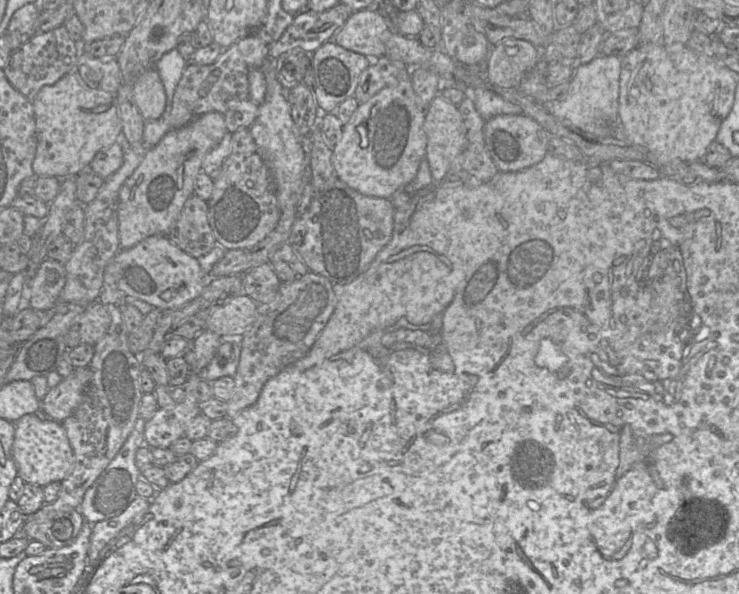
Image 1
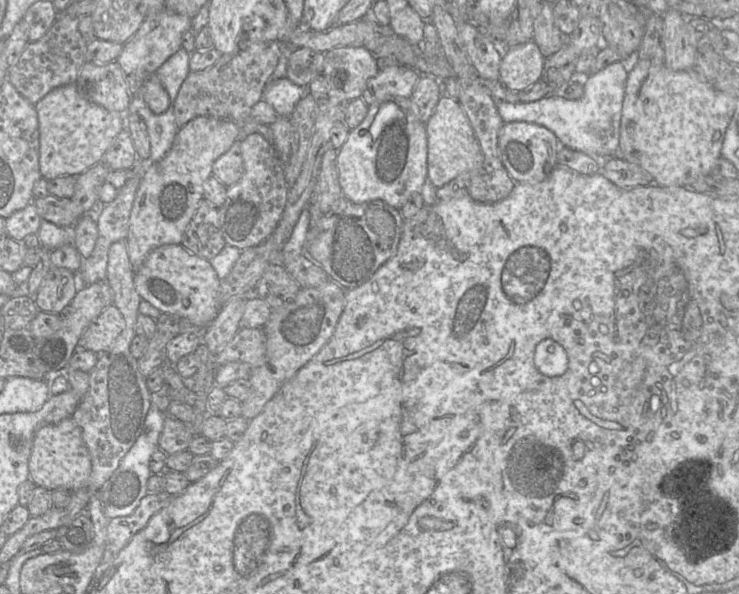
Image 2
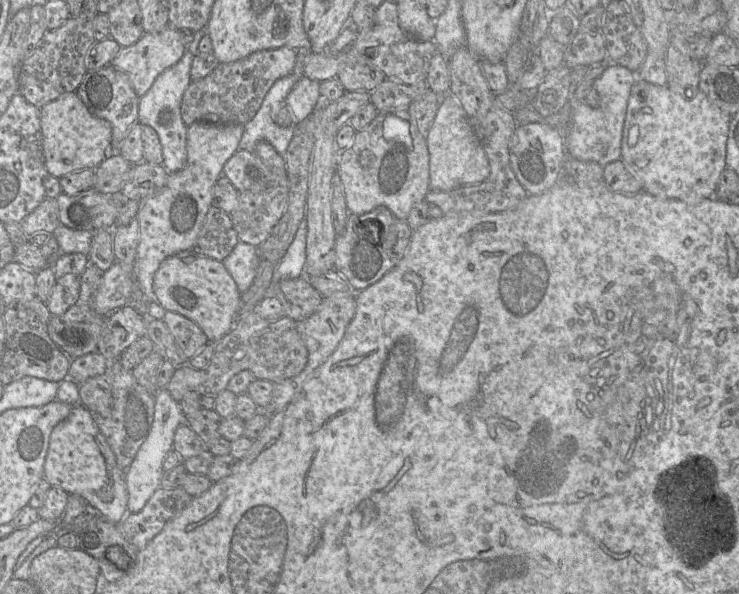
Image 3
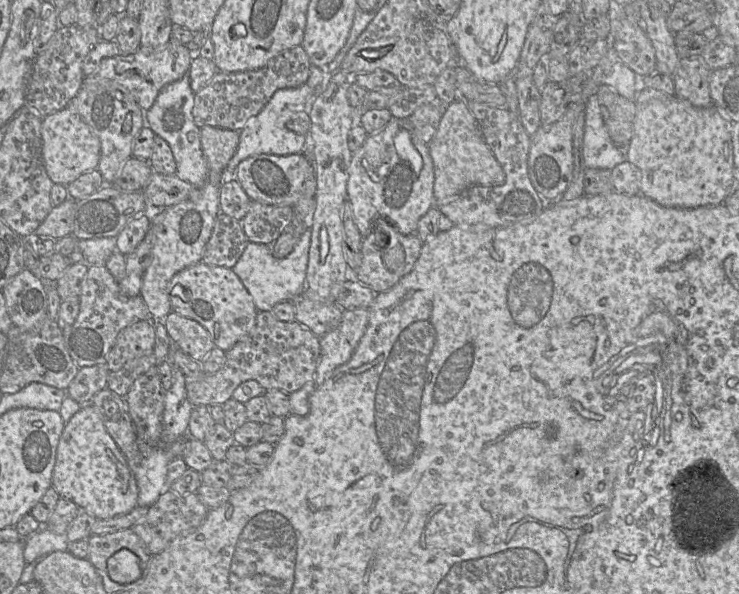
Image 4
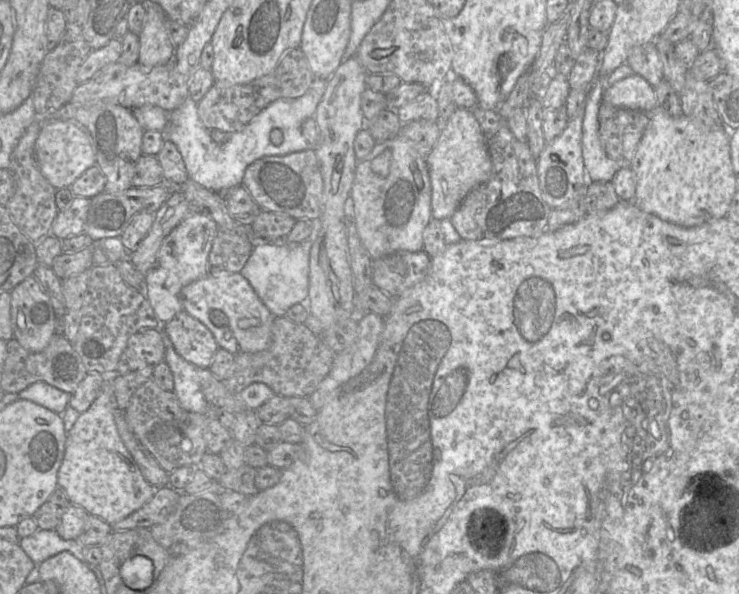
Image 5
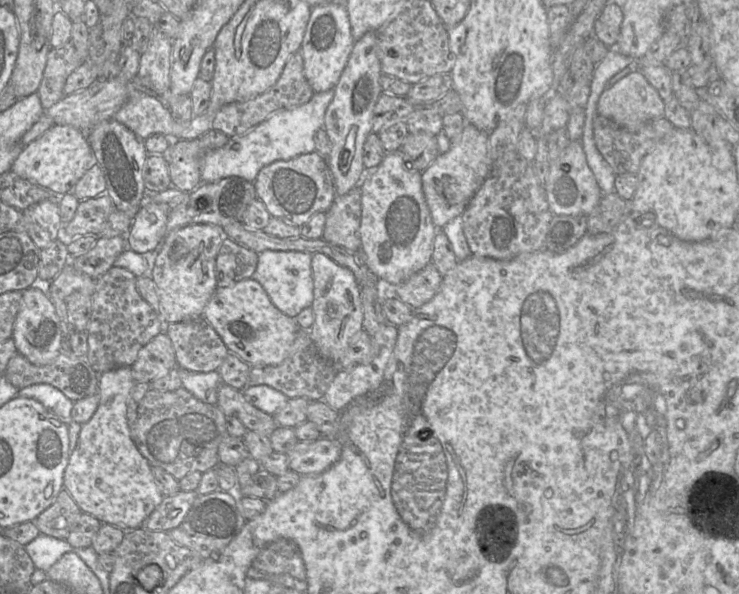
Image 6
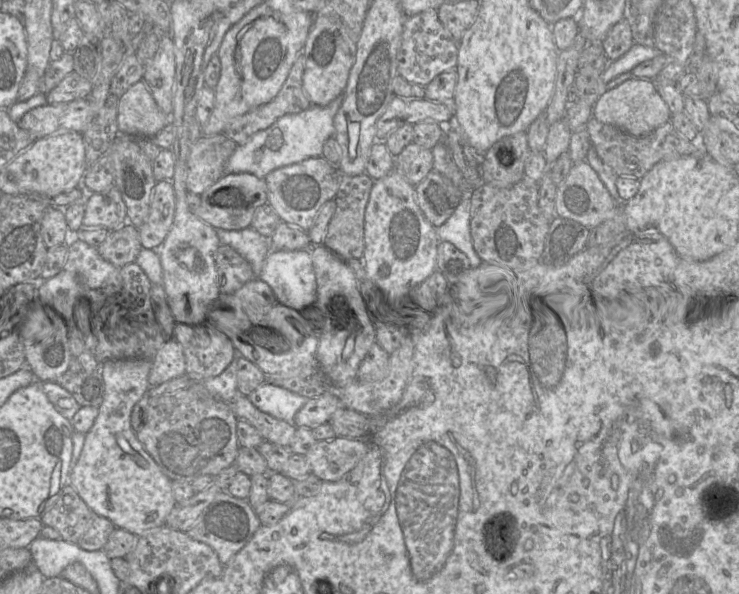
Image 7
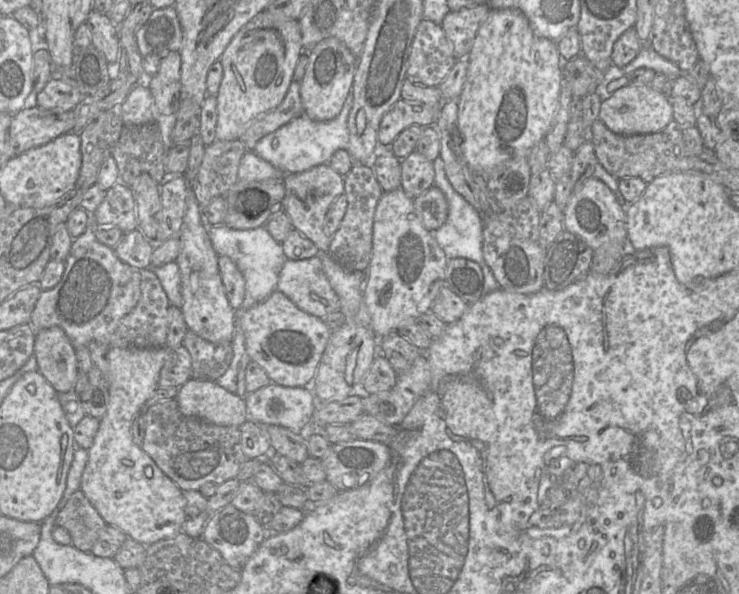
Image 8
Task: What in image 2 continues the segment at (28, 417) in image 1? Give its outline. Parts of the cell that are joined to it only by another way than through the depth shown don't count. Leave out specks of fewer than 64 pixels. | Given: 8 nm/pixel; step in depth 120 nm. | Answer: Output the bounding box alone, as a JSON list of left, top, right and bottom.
[28,418,91,491]

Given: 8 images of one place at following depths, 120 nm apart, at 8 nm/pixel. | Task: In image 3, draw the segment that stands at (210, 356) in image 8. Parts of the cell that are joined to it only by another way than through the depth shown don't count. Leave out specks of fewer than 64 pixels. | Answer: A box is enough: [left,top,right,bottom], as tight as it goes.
[163,311,209,359]

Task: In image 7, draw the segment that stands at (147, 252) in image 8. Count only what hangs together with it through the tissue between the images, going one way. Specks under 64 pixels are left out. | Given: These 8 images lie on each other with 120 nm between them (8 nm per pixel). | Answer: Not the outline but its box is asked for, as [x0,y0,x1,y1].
[97,223,142,268]

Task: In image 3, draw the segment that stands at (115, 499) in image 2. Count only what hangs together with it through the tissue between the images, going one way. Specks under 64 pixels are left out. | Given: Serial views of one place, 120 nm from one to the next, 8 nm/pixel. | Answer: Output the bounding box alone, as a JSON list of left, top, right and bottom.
[125,388,184,513]

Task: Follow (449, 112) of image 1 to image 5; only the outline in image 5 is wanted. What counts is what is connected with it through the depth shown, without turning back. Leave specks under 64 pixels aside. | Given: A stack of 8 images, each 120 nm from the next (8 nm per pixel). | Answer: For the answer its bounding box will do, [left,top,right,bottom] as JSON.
[427,107,493,219]

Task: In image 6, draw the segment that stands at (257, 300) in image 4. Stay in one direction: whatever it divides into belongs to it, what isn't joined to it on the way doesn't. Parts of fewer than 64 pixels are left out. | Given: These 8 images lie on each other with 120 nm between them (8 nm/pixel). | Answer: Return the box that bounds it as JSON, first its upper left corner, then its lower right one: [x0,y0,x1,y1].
[252,250,314,318]

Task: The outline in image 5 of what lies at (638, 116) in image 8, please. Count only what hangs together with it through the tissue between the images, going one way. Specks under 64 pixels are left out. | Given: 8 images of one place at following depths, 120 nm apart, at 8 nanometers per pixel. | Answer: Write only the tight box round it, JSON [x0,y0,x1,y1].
[602,73,658,113]

